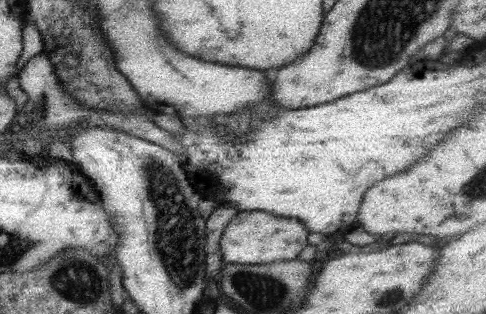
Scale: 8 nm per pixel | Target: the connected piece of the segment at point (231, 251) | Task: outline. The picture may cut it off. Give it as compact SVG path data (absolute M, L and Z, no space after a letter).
M240 211L222 232L219 248L224 263L262 265L296 259L298 253L306 247L306 237L308 237L306 227L294 219L276 219L262 211L258 213Z

